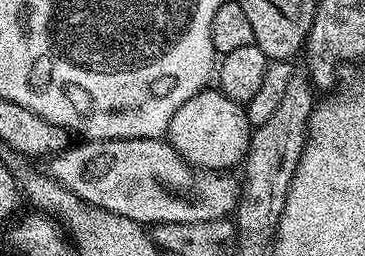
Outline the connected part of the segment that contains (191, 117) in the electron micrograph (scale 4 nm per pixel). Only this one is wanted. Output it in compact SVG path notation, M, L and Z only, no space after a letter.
M209 86L175 110L169 123L167 139L173 149L195 168L233 170L229 168L236 164L238 167L244 161L250 135L249 119L244 107L227 98L216 87Z

